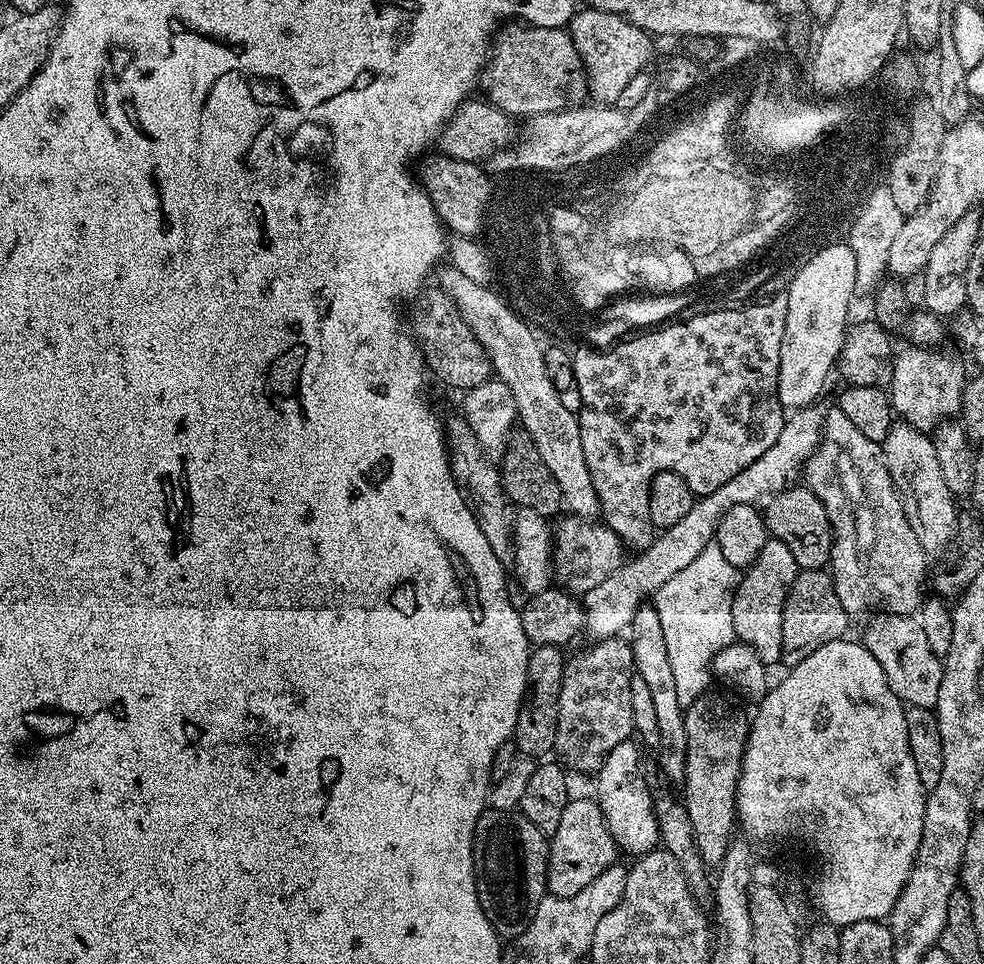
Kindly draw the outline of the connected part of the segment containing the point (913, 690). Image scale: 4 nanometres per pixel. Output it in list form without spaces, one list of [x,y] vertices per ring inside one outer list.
[[[892,612],[876,614],[872,618],[864,628],[862,643],[874,658],[878,658],[878,666],[882,666],[882,674],[886,674],[890,690],[894,690],[900,703],[907,707],[935,709],[938,689],[942,687],[944,661],[930,650],[919,619],[895,616]]]

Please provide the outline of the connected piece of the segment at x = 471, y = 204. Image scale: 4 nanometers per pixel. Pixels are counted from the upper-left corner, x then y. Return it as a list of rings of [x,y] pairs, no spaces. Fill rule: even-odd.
[[[443,154],[435,155],[429,155],[423,161],[424,169],[418,172],[422,191],[430,198],[445,229],[457,236],[479,237],[485,231],[486,217],[494,199],[493,177],[475,160],[455,160]]]

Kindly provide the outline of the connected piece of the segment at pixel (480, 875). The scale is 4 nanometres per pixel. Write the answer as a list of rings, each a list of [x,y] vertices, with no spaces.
[[[488,808],[478,818],[472,843],[478,902],[486,914],[486,918],[494,926],[497,936],[515,938],[524,933],[526,926],[530,926],[530,922],[534,918],[534,910],[538,910],[538,902],[542,902],[542,898],[548,891],[546,882],[548,842],[549,837],[545,836],[542,830],[538,830],[538,826],[534,826],[534,822],[530,822],[525,816],[520,815],[519,811]]]

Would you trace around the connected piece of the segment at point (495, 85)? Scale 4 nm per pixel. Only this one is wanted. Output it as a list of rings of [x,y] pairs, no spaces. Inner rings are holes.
[[[508,22],[497,31],[490,49],[487,64],[480,77],[479,87],[488,103],[513,118],[527,118],[532,115],[560,112],[583,105],[589,99],[588,73],[584,60],[574,50],[567,27],[547,28],[523,22]]]

